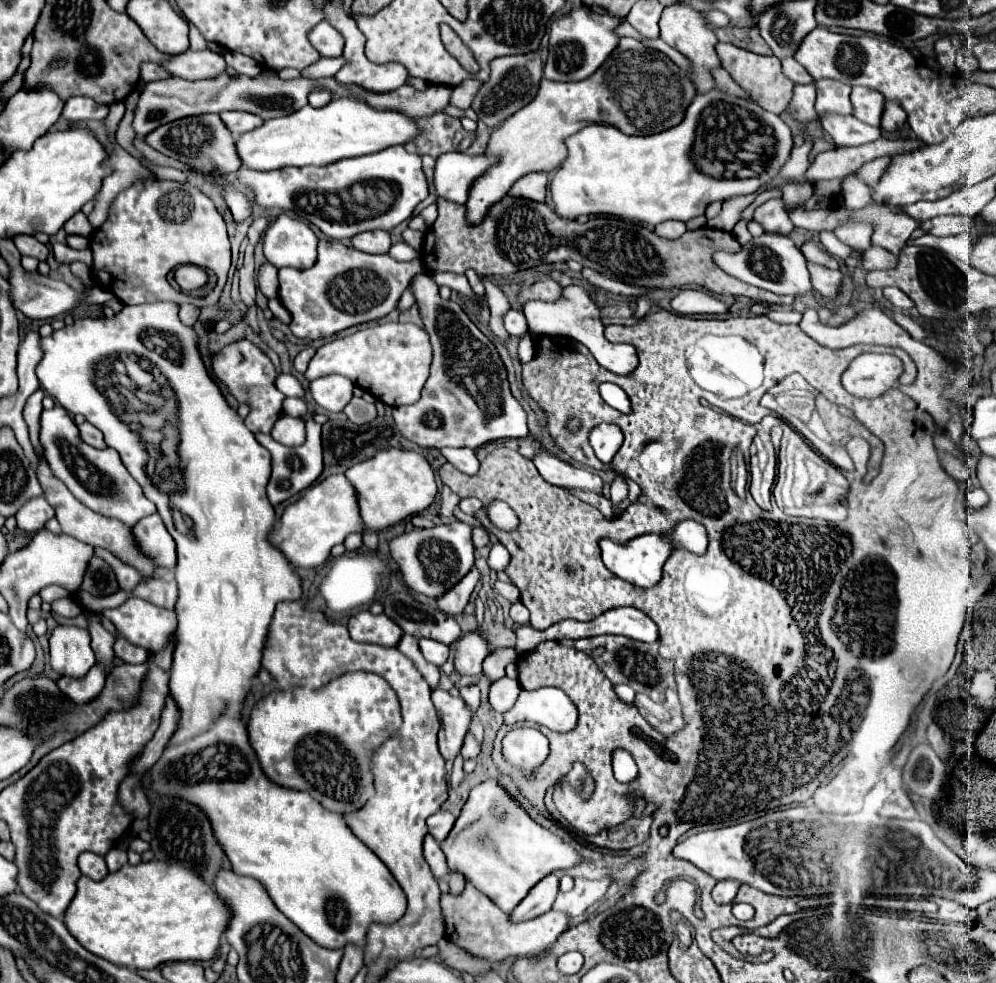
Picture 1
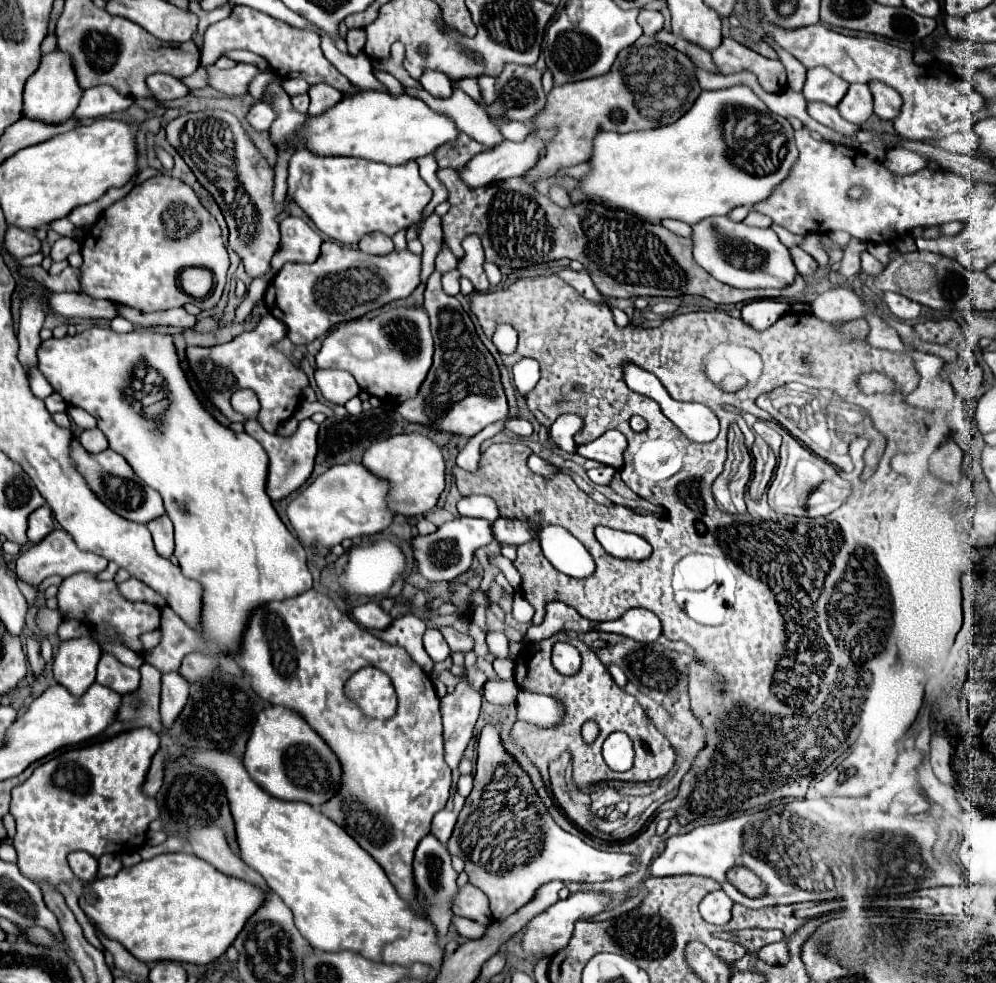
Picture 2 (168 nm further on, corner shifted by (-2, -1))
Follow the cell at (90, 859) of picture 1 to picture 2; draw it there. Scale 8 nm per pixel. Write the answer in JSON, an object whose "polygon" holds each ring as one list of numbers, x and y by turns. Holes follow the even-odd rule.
{"polygon":[[71,852,69,854,69,866,73,870,73,874,83,880,83,882,89,882,93,878,97,878,97,870,99,870,99,864,97,860,87,854,87,852]]}

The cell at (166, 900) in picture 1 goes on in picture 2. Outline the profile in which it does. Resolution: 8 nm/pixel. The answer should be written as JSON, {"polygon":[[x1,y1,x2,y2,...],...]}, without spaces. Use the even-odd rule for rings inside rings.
{"polygon":[[177,852,159,854,137,866,121,868,115,876,87,882,81,890,79,906,101,934,121,942,141,962,175,960,205,966,215,962,229,948,247,918,261,906,263,898,265,896,257,886,225,876,193,854]]}

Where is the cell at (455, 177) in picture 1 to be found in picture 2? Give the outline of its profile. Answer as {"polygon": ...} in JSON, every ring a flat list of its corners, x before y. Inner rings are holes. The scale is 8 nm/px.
{"polygon":[[551,130,545,132,537,132,533,136,527,136,523,142,509,142,503,140,501,144,497,144,495,148,483,150,481,154,473,156,459,172,459,178,469,186,469,188,479,188,479,186,487,186,493,182,501,182,507,180,511,176,523,176,525,170,529,170,537,160,539,160,539,150,545,146,545,142,553,136]]}

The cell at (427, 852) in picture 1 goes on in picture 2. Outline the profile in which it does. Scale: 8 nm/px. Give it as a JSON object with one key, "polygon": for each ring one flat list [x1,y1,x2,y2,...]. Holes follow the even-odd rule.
{"polygon":[[427,834,419,842,415,850,415,860,413,860,413,874,417,876,417,884,421,886,421,890,425,890,425,898,429,898,429,920,437,930,437,938,443,938,449,930,451,916,453,916,453,912,449,912,449,902,457,892,457,884,455,884,457,872,451,866,451,856,447,848,433,834]]}

